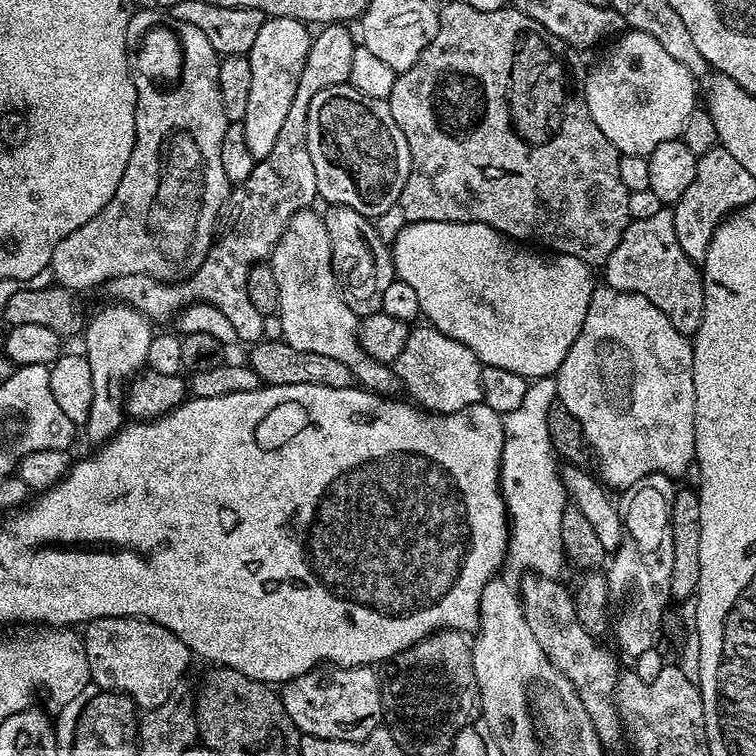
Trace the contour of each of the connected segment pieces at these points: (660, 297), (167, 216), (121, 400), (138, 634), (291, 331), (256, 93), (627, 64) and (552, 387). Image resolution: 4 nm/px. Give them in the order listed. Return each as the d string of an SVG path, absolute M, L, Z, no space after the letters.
M661 206L651 218L632 220L622 234L618 246L602 265L603 283L619 292L642 294L683 336L695 337L704 317L704 281L699 267L678 246L678 234L674 234L672 208Z
M176 24L174 31L177 39L180 41L181 54L184 55L181 76L175 86L167 89L169 92L159 92L161 89L156 86L149 87L149 92L144 92L144 90L137 91L136 137L134 138L134 150L130 150L130 162L131 164L136 164L136 160L140 160L140 156L144 156L144 160L148 160L148 164L152 164L152 156L196 156L196 168L200 168L200 172L196 172L196 176L192 176L192 180L122 180L122 182L118 182L118 190L114 190L114 198L110 198L110 202L106 202L106 206L99 214L94 218L90 218L90 222L86 222L86 226L74 230L74 234L66 234L66 238L62 238L62 242L58 242L58 246L52 255L50 267L55 283L63 288L76 290L79 284L100 284L100 286L104 286L110 280L117 280L119 276L129 276L130 274L142 274L143 276L149 276L155 280L163 280L165 282L179 282L193 276L200 269L202 262L208 257L209 249L212 248L214 233L224 211L224 206L228 202L230 191L226 170L222 170L222 138L225 136L230 123L226 118L226 110L222 106L222 90L218 86L218 66L222 57L220 53L214 50L214 46L210 46L206 34L202 34L202 30L198 30L198 26Z
M108 302L92 317L87 317L83 329L83 351L90 362L90 375L94 377L94 402L90 402L88 421L82 432L93 440L93 445L107 444L126 423L126 385L147 365L146 350L154 335L147 317L128 304Z
M107 616L83 625L82 639L86 650L86 662L90 662L91 681L105 692L126 694L135 702L137 709L147 710L169 703L176 683L184 676L188 663L194 660L192 652L170 630L153 620L142 620L138 616Z
M305 210L288 220L282 238L272 247L270 263L274 279L278 282L278 302L281 334L285 344L299 352L326 354L326 358L338 358L342 366L352 371L353 381L359 387L375 394L392 394L398 388L395 371L389 365L378 362L366 354L360 346L358 318L346 306L336 285L332 265L330 234L323 217Z
M274 16L265 19L262 30L258 30L258 38L254 38L254 46L246 54L250 62L250 99L242 123L246 130L246 146L256 161L274 150L274 141L282 131L290 102L294 102L312 38L313 33L304 21Z
M628 30L616 42L593 68L591 65L587 69L584 97L594 126L610 138L621 156L648 157L654 146L679 137L682 126L686 126L686 118L698 107L698 82L690 70L686 70L682 62L670 58L650 34Z
M552 376L533 379L526 390L526 398L518 410L503 413L504 441L500 459L500 490L504 494L504 503L509 517L514 521L513 539L528 547L528 556L532 559L531 571L537 576L557 579L560 571L566 568L566 557L562 546L562 514L566 507L566 493L561 480L561 465L552 446L550 430L546 430L546 414L550 406L557 403L556 381Z

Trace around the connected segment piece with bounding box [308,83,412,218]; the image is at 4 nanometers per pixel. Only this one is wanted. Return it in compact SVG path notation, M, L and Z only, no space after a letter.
M349 83L330 86L314 94L314 102L310 102L308 124L316 126L316 118L320 118L322 126L336 136L358 178L362 196L366 198L362 200L364 216L377 218L386 215L391 208L393 211L400 203L412 159L410 146L406 146L406 134L398 130L398 122L394 122L394 114L390 114L388 101L370 98L354 90Z

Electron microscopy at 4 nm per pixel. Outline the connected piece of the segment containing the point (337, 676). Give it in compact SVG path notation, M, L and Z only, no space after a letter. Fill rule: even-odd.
M371 667L336 668L329 671L325 680L320 680L320 672L313 670L305 676L296 676L287 681L282 688L284 709L294 726L300 729L304 736L317 736L323 740L364 740L374 729L381 727L384 718L382 694L380 693L380 676Z

